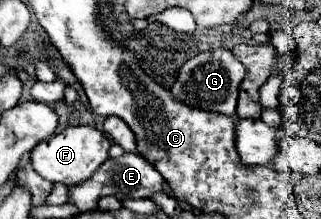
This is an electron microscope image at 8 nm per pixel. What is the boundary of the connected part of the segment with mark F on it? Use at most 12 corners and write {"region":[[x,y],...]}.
{"region":[[69,126],[31,150],[49,182],[75,186],[109,158],[95,126]]}

